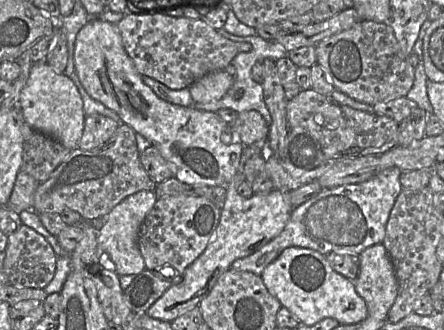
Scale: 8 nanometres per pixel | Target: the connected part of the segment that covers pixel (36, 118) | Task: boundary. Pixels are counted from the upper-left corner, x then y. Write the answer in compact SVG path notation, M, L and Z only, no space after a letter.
M46 61L32 64L19 104L22 115L31 128L56 139L68 150L78 147L86 117L84 105L76 85L64 73L57 73Z

